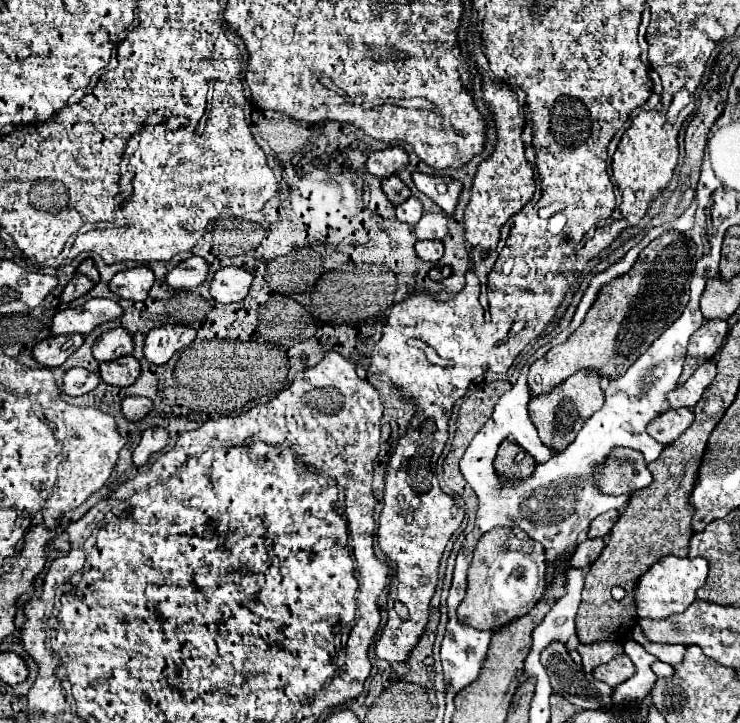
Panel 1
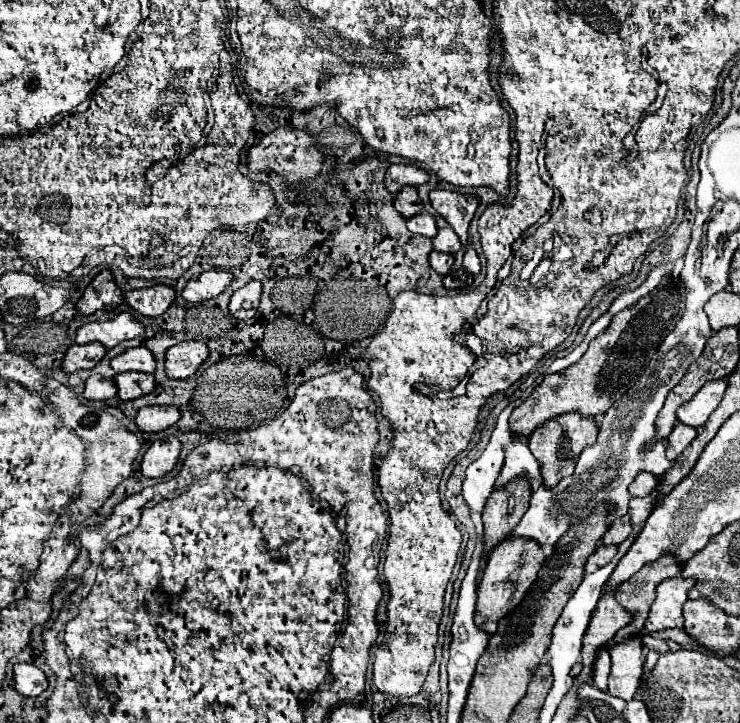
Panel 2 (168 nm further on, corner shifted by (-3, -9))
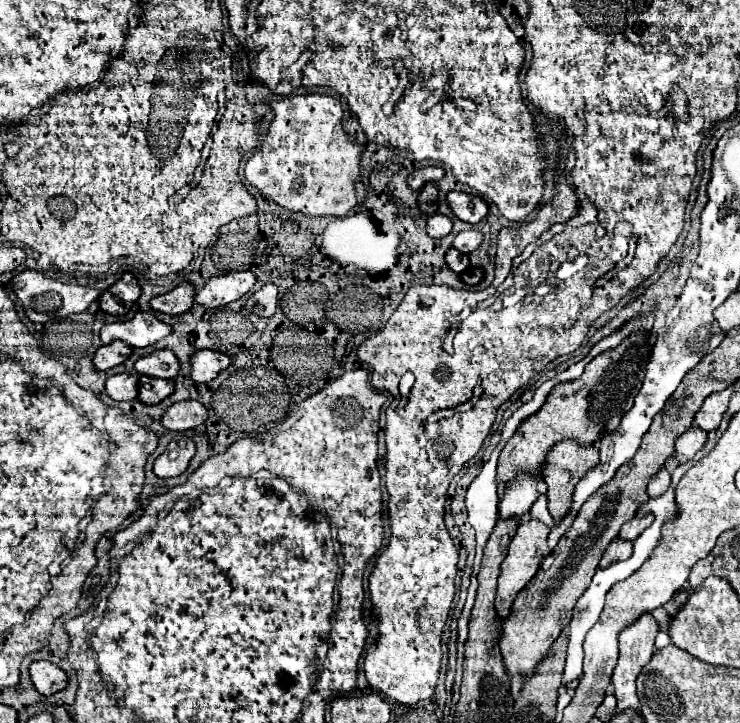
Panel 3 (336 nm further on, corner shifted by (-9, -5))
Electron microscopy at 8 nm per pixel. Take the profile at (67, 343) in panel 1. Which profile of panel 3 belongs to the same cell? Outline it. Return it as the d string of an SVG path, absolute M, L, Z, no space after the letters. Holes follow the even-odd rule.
M114 341L114 343L110 343L110 345L104 345L104 347L100 347L98 351L96 351L96 355L94 355L94 365L96 365L96 369L100 369L100 371L108 371L108 369L112 369L112 367L116 367L116 365L122 365L130 355L132 355L132 347L128 345L128 343L124 343L124 341Z

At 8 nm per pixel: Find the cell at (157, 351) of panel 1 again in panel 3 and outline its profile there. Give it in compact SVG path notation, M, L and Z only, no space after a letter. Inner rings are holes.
M198 351L192 357L192 379L196 383L208 383L218 377L220 371L232 365L232 357L218 351Z

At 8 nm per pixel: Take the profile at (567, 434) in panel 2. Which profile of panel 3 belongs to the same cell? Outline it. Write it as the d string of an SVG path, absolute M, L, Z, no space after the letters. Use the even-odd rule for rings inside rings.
M562 441L552 447L542 467L542 479L548 485L548 511L556 521L568 515L572 489L588 469L596 467L596 461L596 447L580 447L574 441Z

